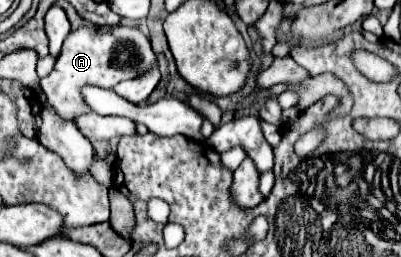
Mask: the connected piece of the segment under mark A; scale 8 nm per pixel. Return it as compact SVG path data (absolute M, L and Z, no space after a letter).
M85 24L67 36L53 72L41 78L41 90L47 94L49 104L59 112L59 116L77 118L81 114L91 112L87 110L87 104L83 104L83 98L79 96L79 88L83 88L83 84L113 88L121 80L141 76L153 64L155 64L155 54L151 50L149 38L145 38L137 28L129 28L121 24L113 28Z

